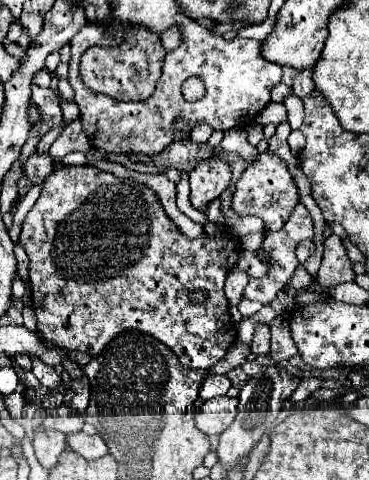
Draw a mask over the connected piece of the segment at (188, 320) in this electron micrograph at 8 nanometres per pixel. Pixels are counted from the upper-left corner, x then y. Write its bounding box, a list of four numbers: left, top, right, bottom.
[20,165,242,369]

